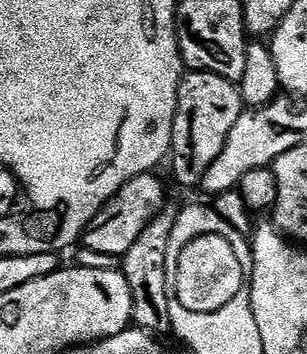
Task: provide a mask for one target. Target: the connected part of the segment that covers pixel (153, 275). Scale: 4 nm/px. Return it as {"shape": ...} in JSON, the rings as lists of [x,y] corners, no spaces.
{"shape":[[[173,203],[166,204],[161,213],[155,215],[155,219],[147,223],[147,227],[143,227],[143,233],[139,235],[139,239],[135,239],[131,251],[127,251],[119,261],[119,268],[121,274],[127,279],[127,287],[133,304],[132,324],[154,335],[160,334],[160,329],[165,331],[170,328],[165,267],[167,243],[171,239],[171,231],[175,231],[178,212],[178,206],[173,206]]]}

